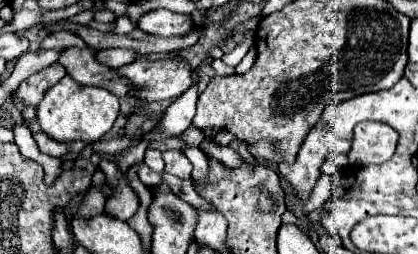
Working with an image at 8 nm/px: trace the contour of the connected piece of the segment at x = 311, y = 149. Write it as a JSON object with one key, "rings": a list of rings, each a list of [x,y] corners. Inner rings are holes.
{"rings":[[[317,124],[305,138],[293,164],[281,164],[279,174],[301,202],[311,198],[311,192],[321,176],[321,164],[325,160],[325,146],[321,142],[321,124]]]}

